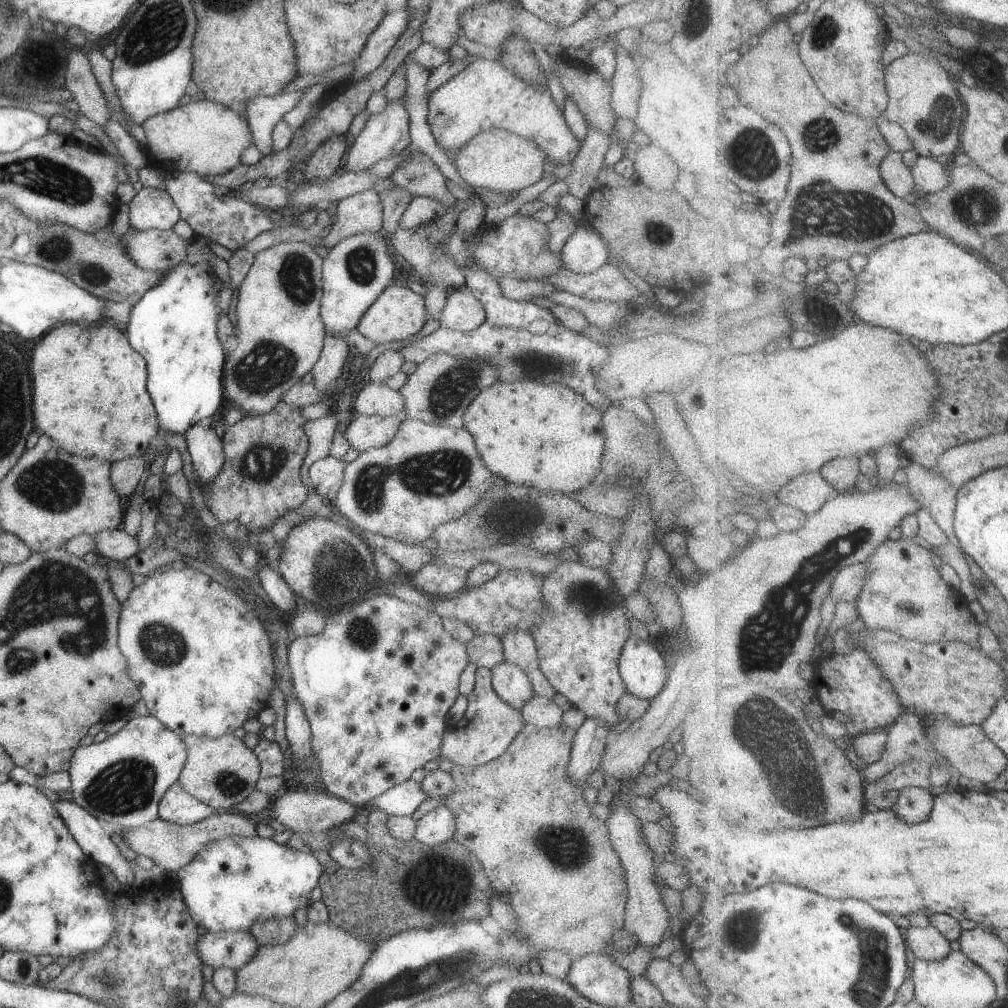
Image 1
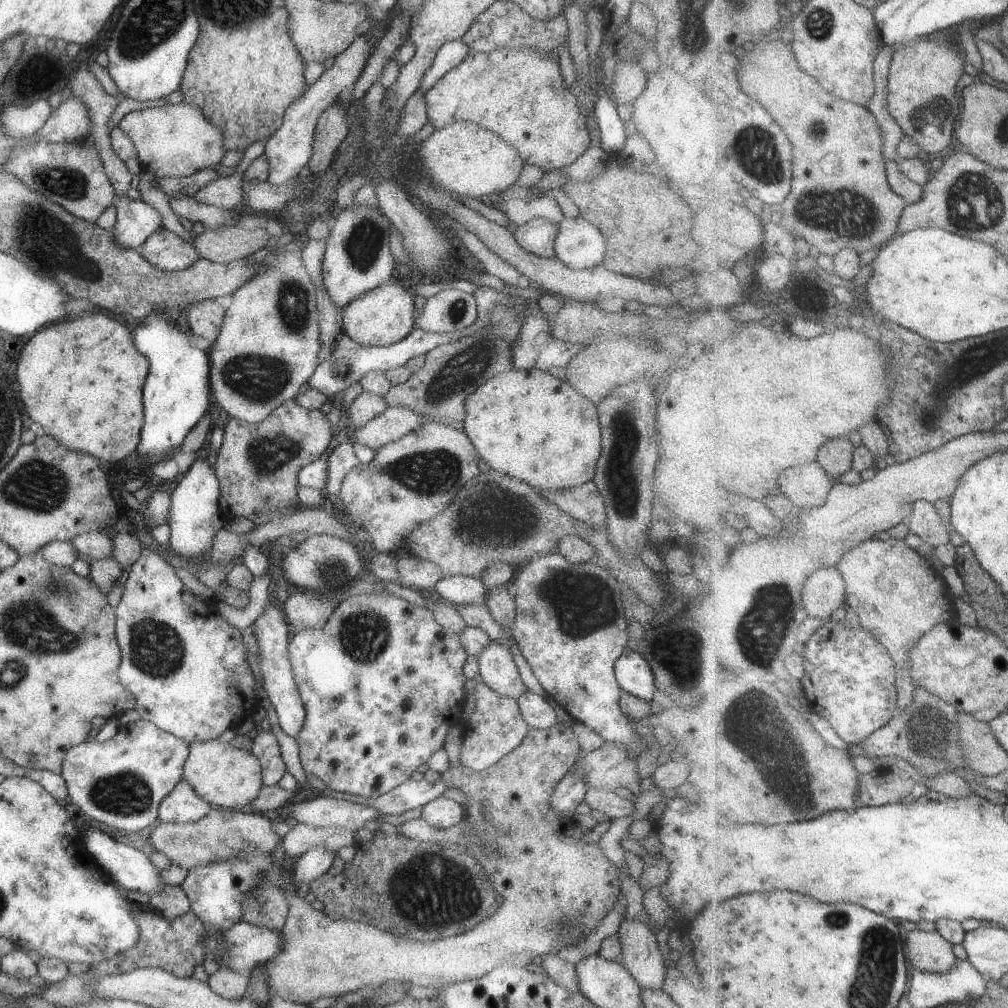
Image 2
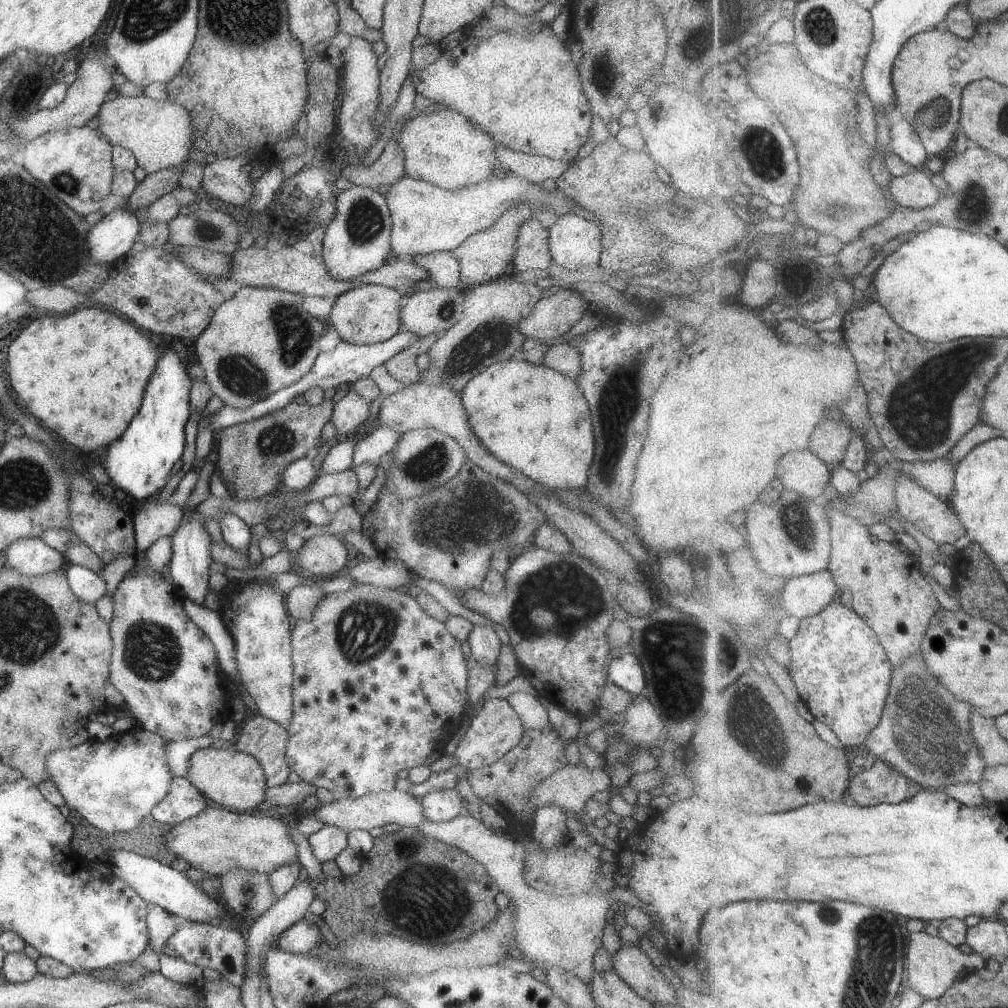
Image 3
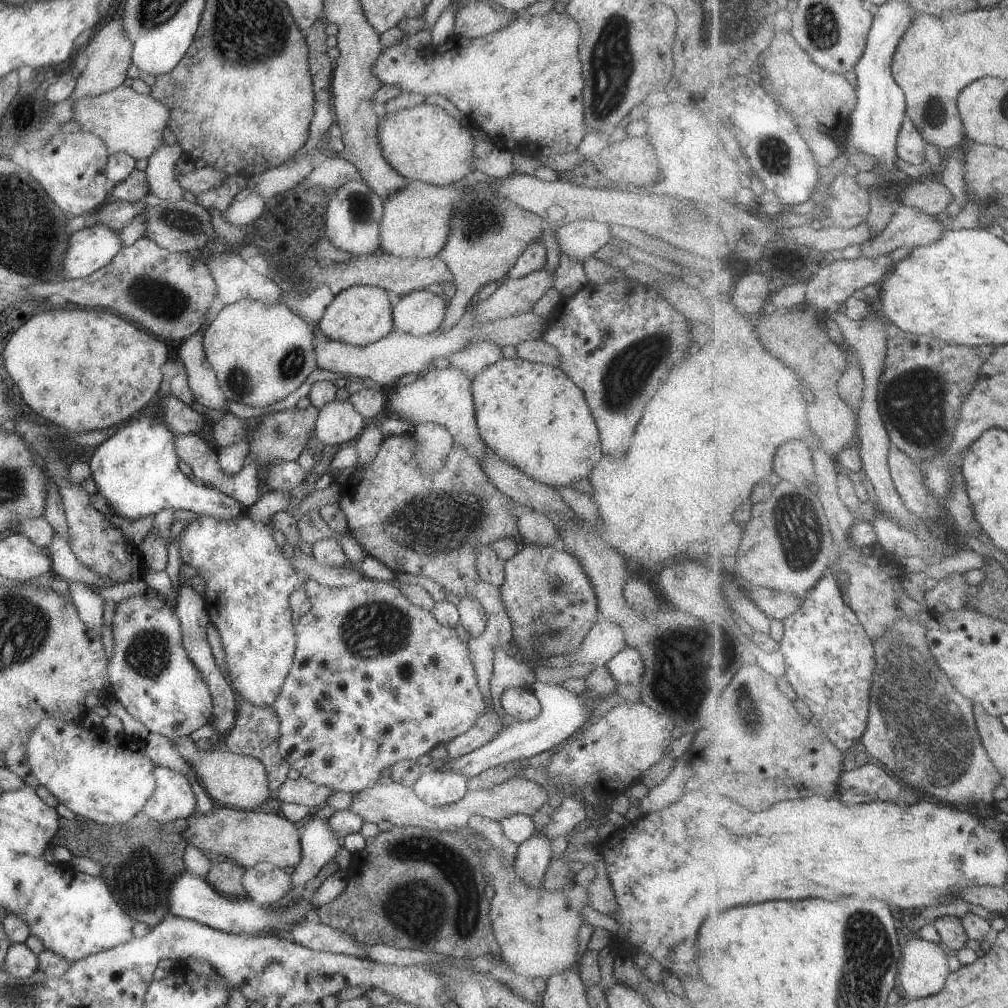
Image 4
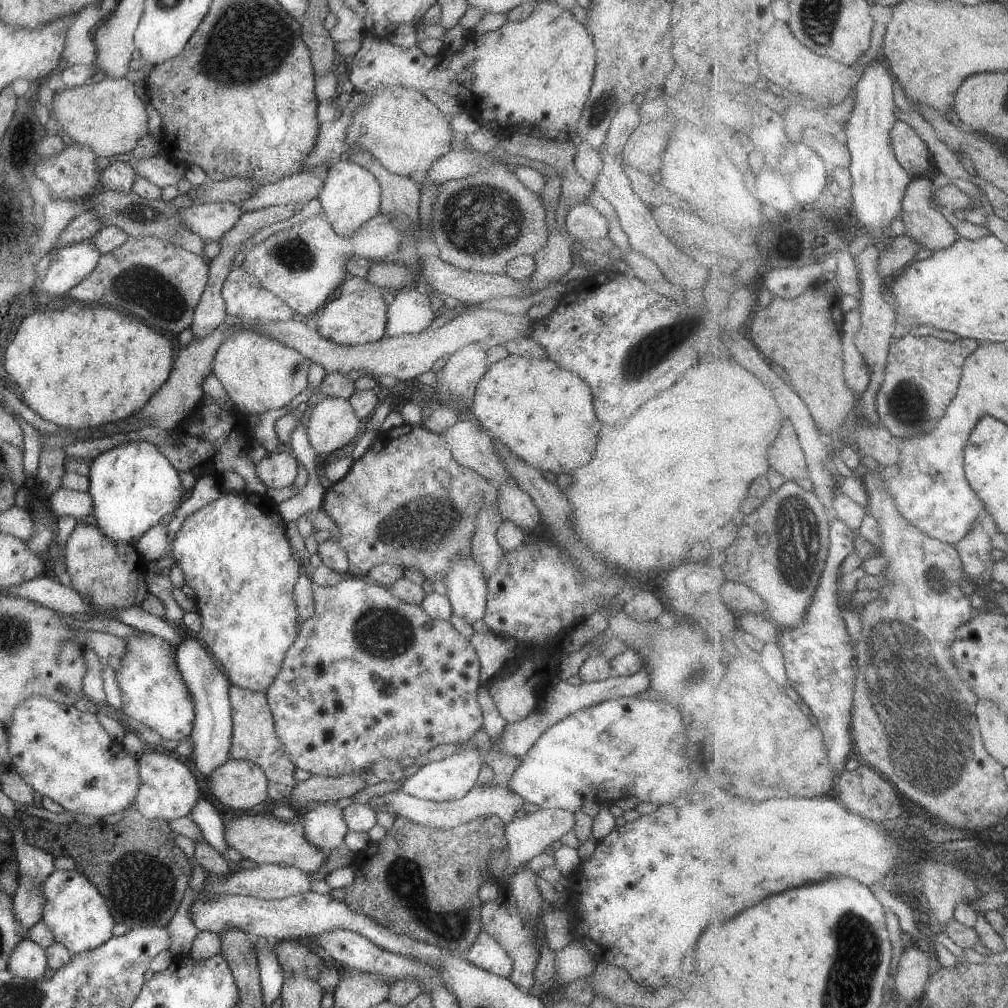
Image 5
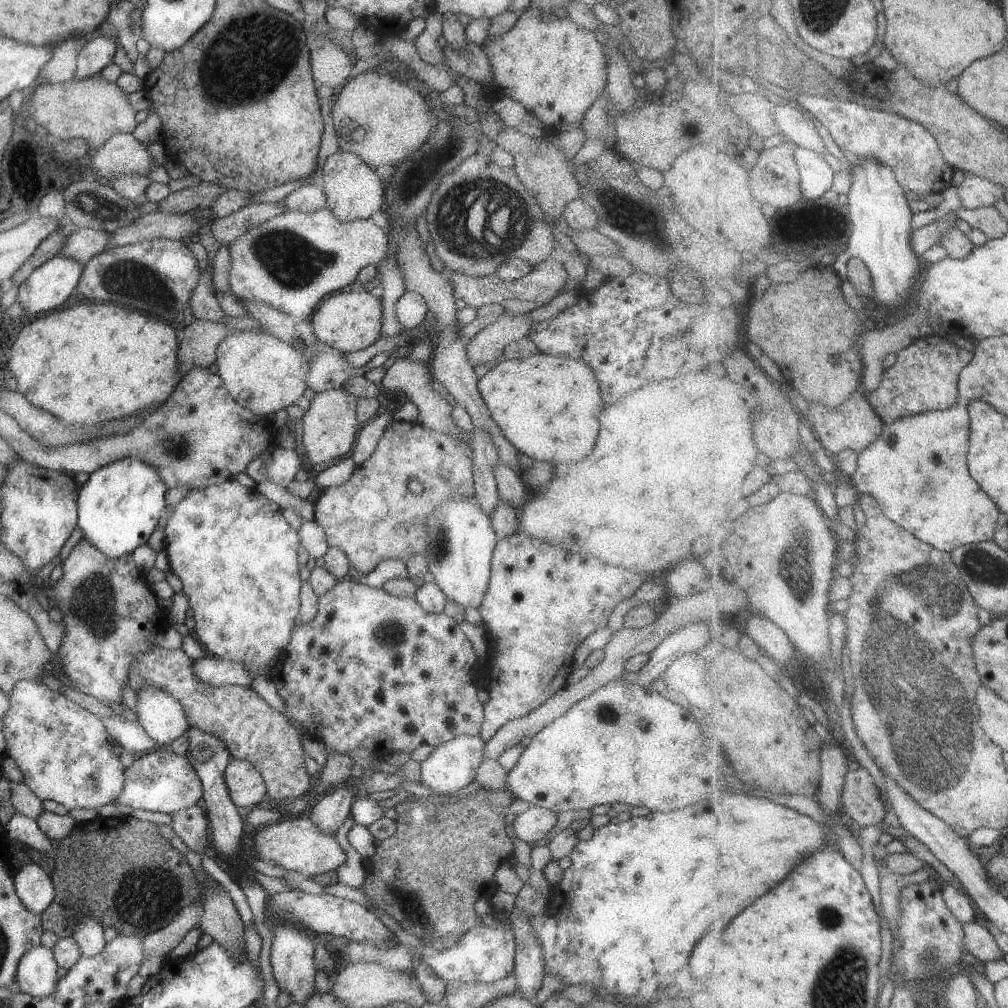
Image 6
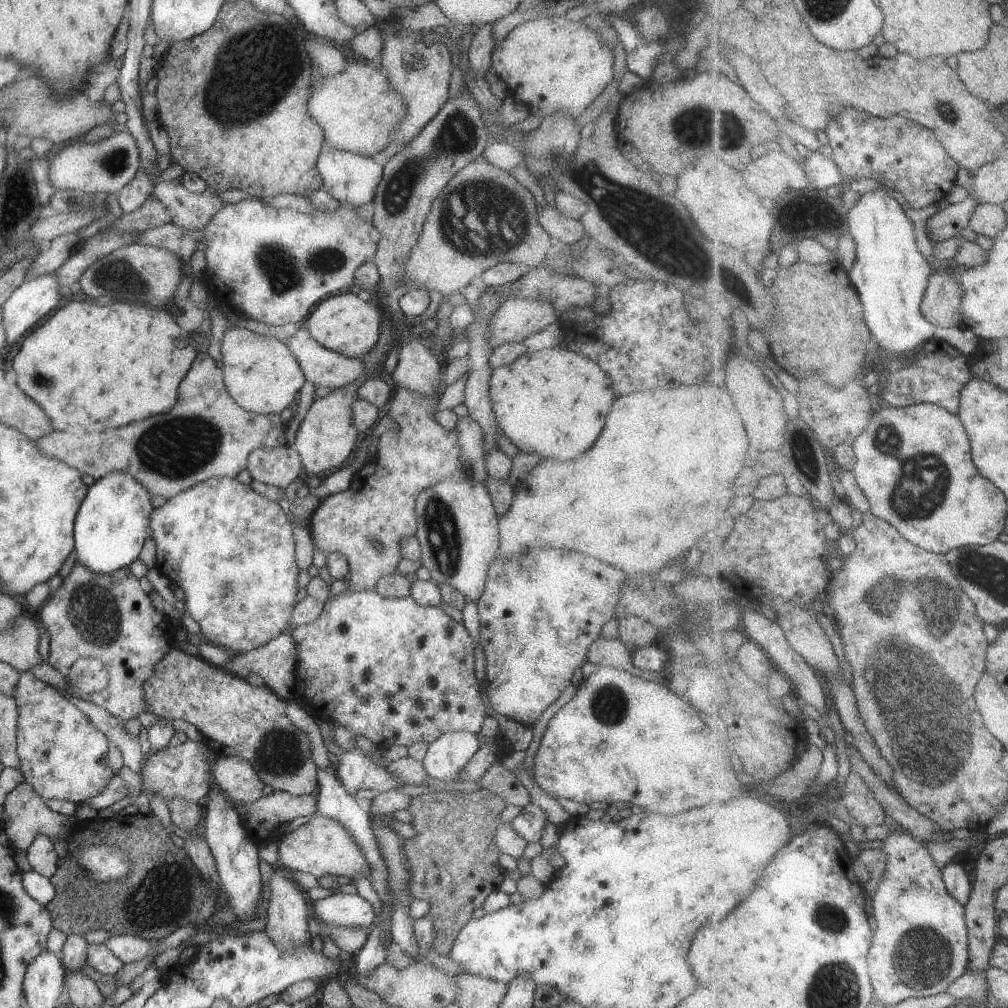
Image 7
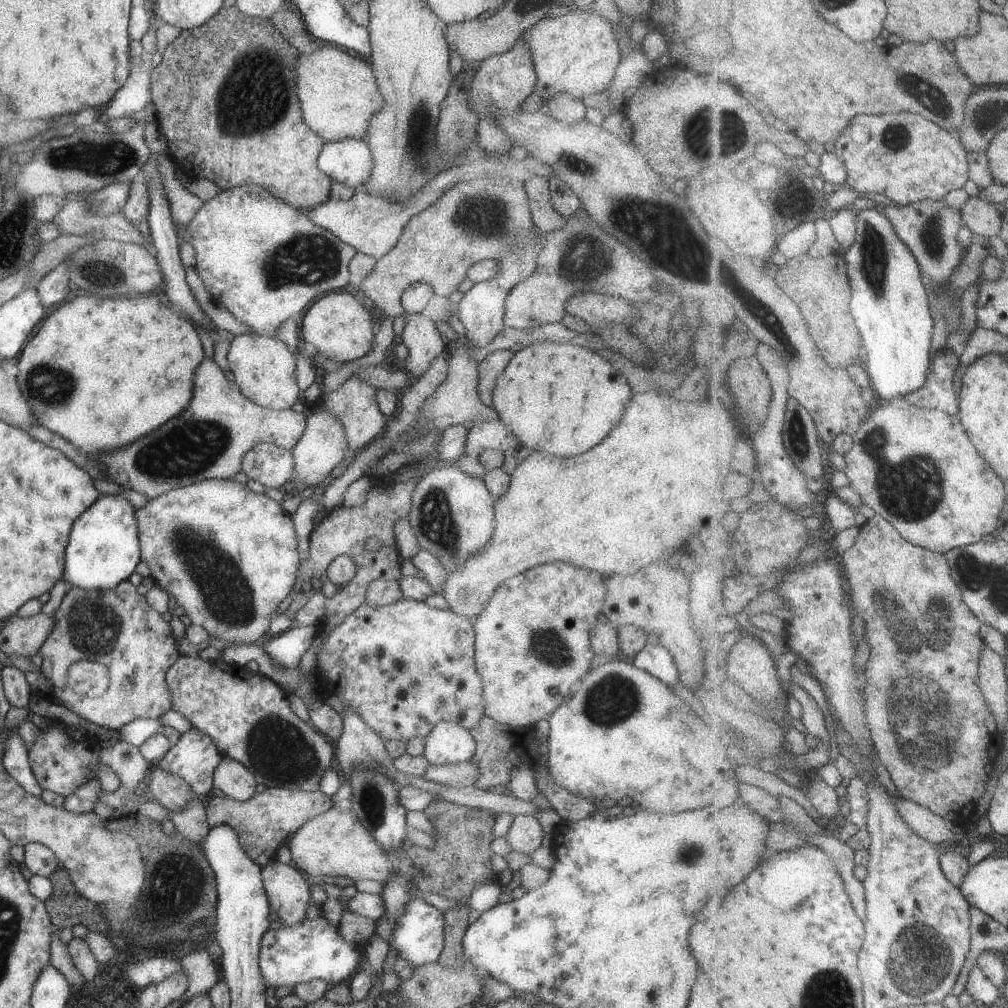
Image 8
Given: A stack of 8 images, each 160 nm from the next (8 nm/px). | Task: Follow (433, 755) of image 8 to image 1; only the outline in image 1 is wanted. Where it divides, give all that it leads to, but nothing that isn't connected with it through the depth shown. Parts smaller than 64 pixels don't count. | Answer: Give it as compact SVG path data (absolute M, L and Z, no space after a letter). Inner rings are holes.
M440 803L416 821L413 840L434 847L454 838L456 815L449 803Z

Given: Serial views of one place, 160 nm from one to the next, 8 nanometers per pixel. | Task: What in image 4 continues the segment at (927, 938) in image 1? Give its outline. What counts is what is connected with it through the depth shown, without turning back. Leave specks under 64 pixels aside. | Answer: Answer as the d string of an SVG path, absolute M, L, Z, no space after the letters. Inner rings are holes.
M919 936L910 938L902 948L900 992L910 998L924 999L938 995L947 982L949 951L941 943Z

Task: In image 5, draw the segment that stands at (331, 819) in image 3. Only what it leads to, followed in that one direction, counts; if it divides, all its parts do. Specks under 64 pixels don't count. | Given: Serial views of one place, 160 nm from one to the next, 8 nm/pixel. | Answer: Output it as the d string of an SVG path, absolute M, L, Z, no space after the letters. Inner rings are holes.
M503 785L496 786L473 786L465 796L453 801L425 801L407 794L403 794L400 789L387 792L379 798L381 802L375 806L369 806L375 813L386 812L391 817L401 816L409 822L415 822L427 827L451 829L478 818L479 816L497 816L504 825L514 819L513 814L520 810L524 802L513 792L507 792Z

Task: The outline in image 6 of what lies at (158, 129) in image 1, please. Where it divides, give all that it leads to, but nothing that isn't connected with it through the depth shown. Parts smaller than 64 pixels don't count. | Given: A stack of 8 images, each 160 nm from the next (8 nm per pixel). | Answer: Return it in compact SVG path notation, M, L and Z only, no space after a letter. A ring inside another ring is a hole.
M98 75L84 79L69 79L59 83L38 85L31 103L30 125L41 125L47 131L51 141L81 138L89 144L90 151L99 148L108 138L117 133L129 133L135 128L135 119L128 95L117 85L108 82Z

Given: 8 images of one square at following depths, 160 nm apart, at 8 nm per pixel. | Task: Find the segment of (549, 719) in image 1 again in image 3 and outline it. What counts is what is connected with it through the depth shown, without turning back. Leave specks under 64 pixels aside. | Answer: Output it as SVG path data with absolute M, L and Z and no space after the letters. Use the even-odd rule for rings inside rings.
M522 691L503 692L509 706L517 713L523 729L543 729L549 727L547 711L539 703L538 697Z

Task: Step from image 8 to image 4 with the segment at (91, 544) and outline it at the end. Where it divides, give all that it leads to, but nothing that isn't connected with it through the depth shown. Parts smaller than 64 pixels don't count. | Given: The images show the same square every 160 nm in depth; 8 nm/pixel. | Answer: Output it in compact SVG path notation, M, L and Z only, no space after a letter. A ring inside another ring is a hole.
M159 390L144 404L140 413L135 412L124 425L117 427L113 434L96 446L88 465L97 493L106 500L108 512L123 516L124 520L172 508L230 521L244 510L241 504L201 482L189 480L179 471L174 434L160 421L159 415L154 415L160 396Z

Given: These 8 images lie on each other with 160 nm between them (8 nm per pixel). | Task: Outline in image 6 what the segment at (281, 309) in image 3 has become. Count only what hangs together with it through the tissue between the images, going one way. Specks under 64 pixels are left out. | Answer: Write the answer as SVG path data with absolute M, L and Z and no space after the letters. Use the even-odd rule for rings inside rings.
M241 331L227 335L217 345L216 364L227 392L253 415L270 416L294 404L306 388L308 370L304 354L267 333Z

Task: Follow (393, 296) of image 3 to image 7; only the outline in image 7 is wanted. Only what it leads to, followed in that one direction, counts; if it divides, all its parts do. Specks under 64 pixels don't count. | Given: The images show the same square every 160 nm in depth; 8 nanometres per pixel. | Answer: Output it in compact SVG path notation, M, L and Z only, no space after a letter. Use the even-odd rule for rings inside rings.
M348 289L321 299L303 320L302 333L333 352L346 357L361 358L378 341L380 321L377 308L357 297L355 289Z

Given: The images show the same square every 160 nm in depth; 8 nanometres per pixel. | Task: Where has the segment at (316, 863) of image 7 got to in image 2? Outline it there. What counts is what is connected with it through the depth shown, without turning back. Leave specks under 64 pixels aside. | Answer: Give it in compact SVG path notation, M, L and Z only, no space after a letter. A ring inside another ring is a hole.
M212 806L205 816L194 823L160 822L149 834L148 841L171 865L187 870L228 859L245 847L271 854L281 840L271 829L272 825L269 819L250 809L234 811Z

